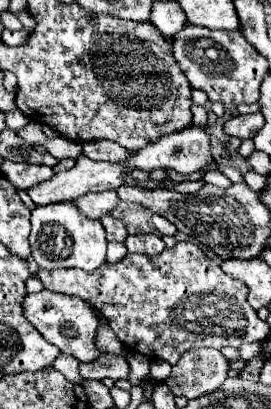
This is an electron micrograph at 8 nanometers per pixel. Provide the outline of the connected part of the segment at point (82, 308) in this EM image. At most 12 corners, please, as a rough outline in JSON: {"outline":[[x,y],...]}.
{"outline":[[26,295],[24,315],[80,363],[102,355],[98,311],[84,299]]}

